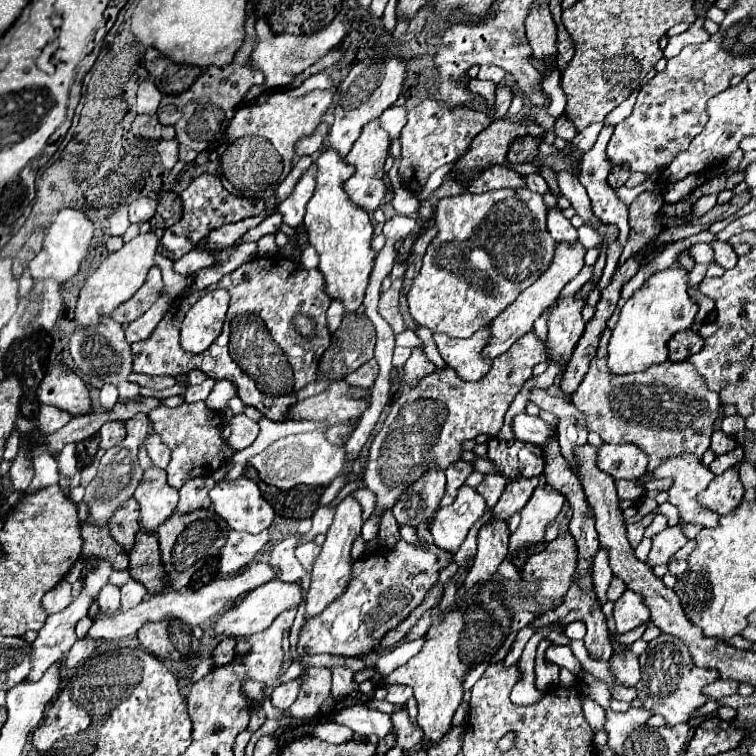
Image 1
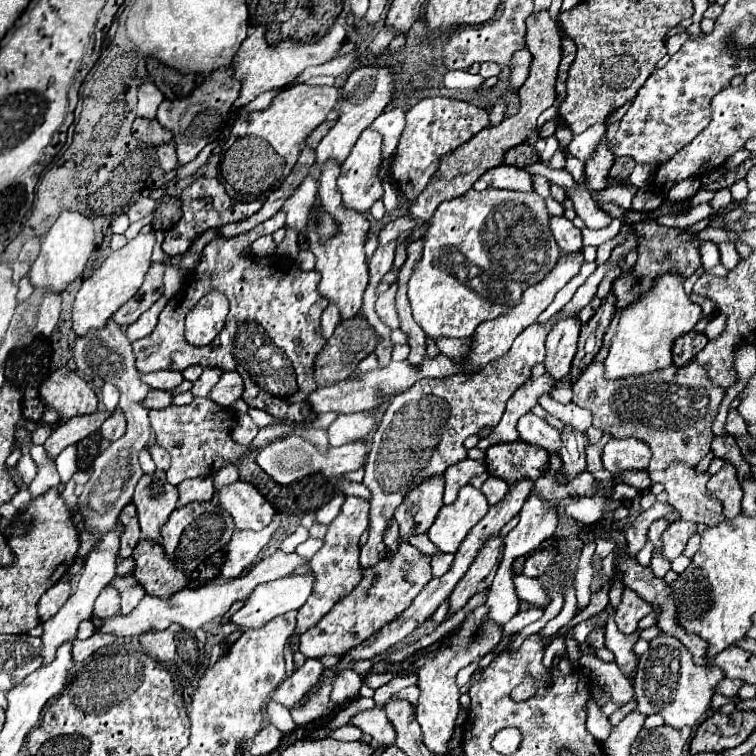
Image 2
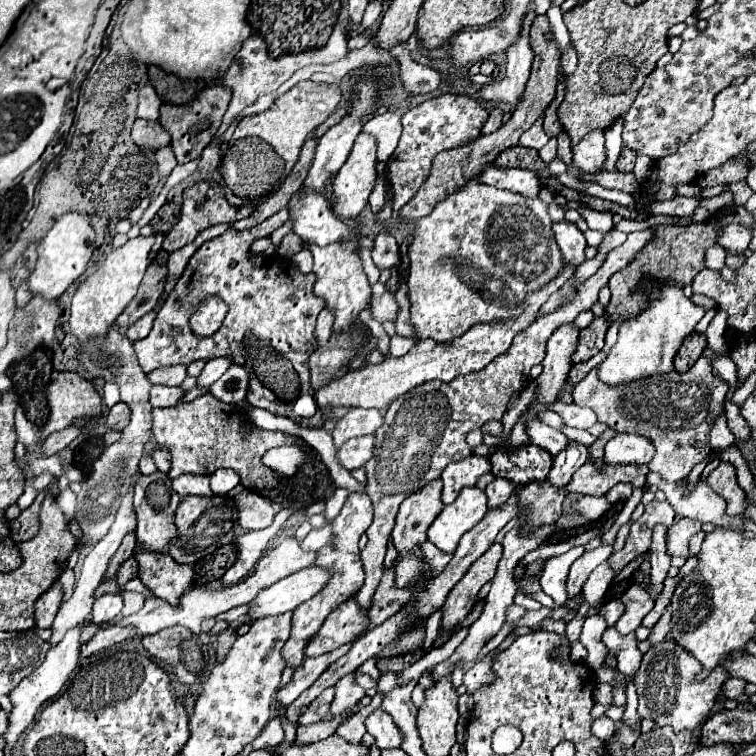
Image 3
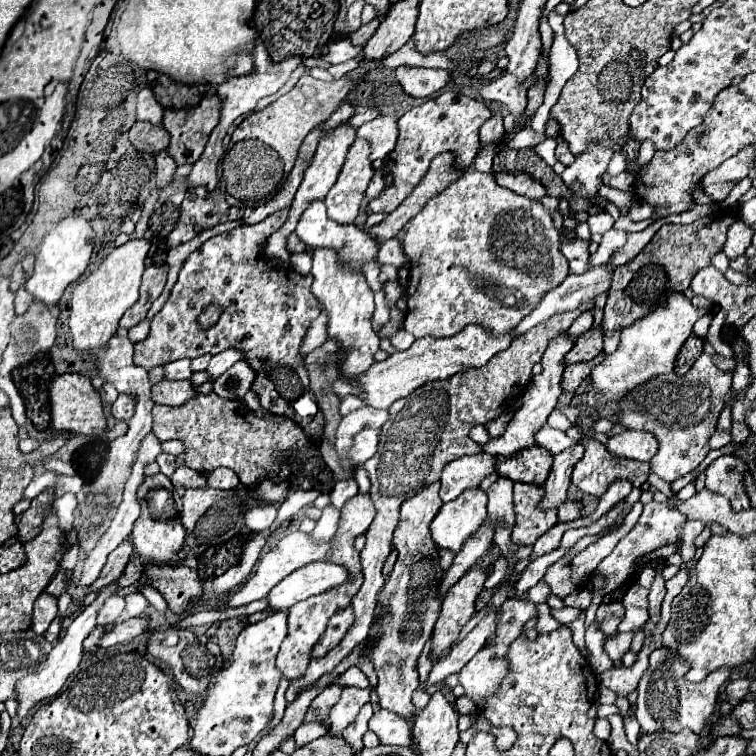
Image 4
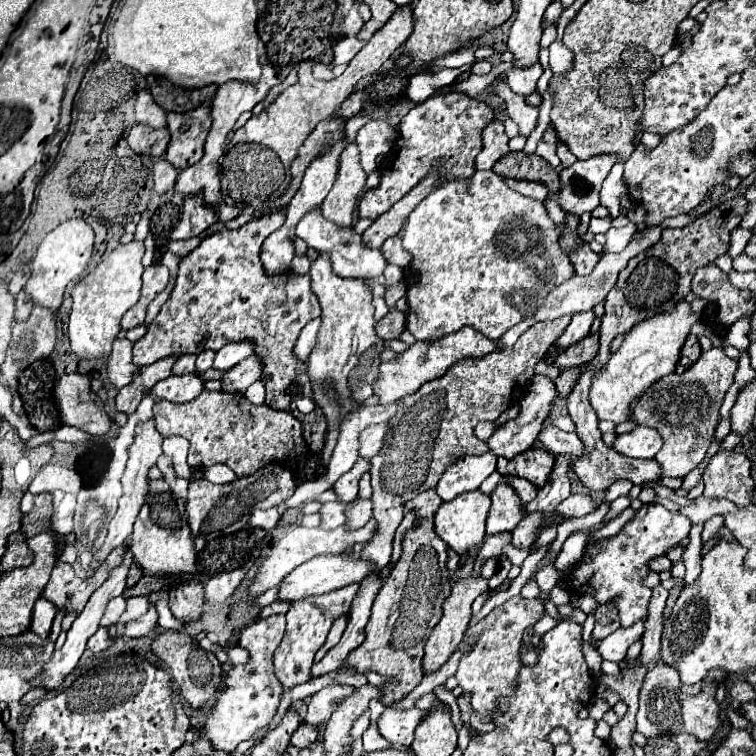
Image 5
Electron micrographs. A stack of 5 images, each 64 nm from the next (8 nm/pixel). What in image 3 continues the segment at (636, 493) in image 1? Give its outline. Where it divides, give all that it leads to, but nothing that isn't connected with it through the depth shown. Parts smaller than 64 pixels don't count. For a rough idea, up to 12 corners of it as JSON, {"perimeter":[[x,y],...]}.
{"perimeter":[[616,484],[606,492],[612,506],[622,504],[630,494],[630,484]]}

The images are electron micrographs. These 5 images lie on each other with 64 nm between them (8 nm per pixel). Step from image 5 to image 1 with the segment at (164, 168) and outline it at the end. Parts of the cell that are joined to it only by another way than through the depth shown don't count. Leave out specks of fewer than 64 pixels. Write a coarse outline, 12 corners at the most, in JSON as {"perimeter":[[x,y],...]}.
{"perimeter":[[158,142],[158,154],[162,166],[172,170],[178,162],[178,142]]}

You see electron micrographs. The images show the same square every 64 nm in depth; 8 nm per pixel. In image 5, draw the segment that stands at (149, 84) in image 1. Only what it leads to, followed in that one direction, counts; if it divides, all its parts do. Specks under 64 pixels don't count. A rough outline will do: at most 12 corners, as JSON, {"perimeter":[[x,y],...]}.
{"perimeter":[[148,90],[138,92],[136,122],[166,128],[166,112]]}

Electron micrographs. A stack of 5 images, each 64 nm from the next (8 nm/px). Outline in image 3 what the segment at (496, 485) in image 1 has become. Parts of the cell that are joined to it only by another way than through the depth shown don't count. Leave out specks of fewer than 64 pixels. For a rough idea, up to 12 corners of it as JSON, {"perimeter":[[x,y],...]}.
{"perimeter":[[494,478],[486,486],[488,508],[496,510],[514,492],[506,478]]}

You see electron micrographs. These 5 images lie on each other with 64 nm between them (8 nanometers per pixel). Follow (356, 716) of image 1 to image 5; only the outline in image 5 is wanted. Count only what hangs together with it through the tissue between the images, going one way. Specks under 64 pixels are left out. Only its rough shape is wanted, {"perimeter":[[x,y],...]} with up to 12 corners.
{"perimeter":[[386,708],[378,720],[380,734],[392,744],[412,744],[426,710]]}

